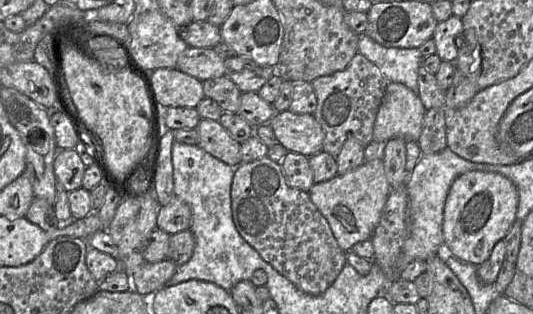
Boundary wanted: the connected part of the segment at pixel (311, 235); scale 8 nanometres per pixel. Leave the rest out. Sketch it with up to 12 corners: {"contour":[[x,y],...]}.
{"contour":[[266,156],[234,169],[241,237],[318,296],[347,263],[308,192]]}

